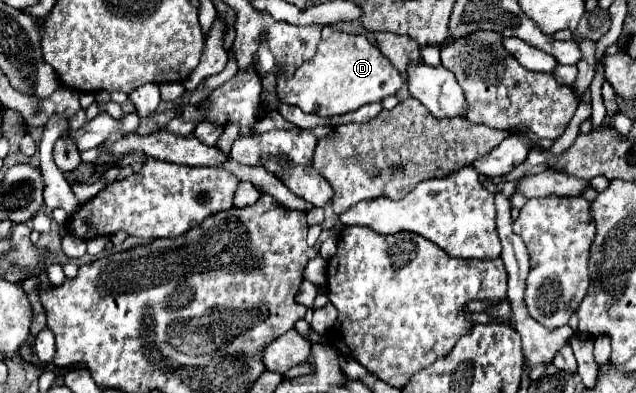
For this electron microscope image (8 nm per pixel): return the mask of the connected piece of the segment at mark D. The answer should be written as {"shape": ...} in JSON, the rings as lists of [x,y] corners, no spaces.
{"shape":[[[332,33],[330,39],[320,41],[316,55],[304,61],[292,79],[276,75],[276,91],[282,103],[298,105],[304,113],[320,117],[334,117],[356,111],[362,105],[382,101],[388,95],[396,95],[404,79],[398,69],[374,47],[364,35]]]}

